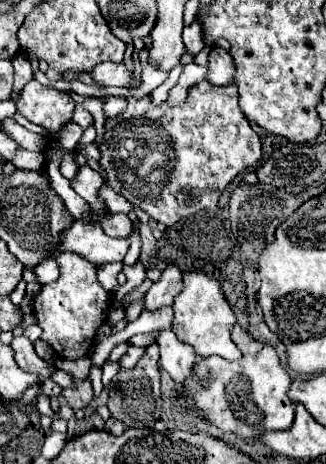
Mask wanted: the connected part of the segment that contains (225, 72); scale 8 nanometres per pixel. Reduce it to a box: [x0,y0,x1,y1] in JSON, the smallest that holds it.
[207,46,235,84]

